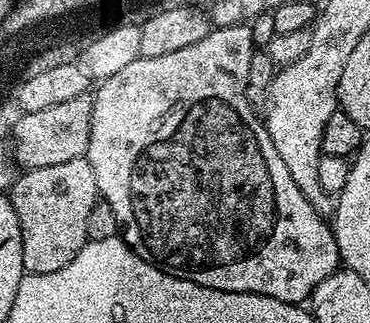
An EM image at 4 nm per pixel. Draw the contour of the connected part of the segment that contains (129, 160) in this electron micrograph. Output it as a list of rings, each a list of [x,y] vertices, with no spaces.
[[[239,24],[210,28],[208,35],[199,39],[199,43],[191,43],[191,47],[182,47],[167,55],[135,58],[116,75],[111,75],[96,86],[97,93],[95,89],[92,94],[91,135],[84,157],[91,163],[91,171],[95,171],[100,200],[106,201],[111,211],[115,211],[120,236],[135,251],[135,255],[159,267],[164,273],[182,277],[191,283],[199,283],[203,287],[211,287],[215,291],[267,295],[283,303],[301,305],[310,300],[323,279],[339,269],[342,260],[330,222],[319,216],[315,207],[307,203],[303,191],[295,187],[295,179],[291,179],[287,163],[279,159],[279,151],[275,151],[275,143],[271,143],[264,120],[259,116],[258,110],[257,113],[253,110],[253,105],[245,94],[249,89],[249,64],[253,61],[253,52],[255,46],[250,26]]]

